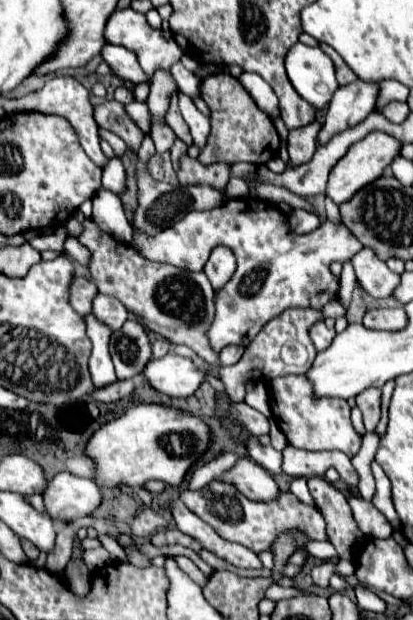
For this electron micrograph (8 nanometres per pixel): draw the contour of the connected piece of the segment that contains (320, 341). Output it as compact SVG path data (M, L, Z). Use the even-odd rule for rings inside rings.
M318 322L316 326L312 326L310 336L312 336L312 342L314 342L316 350L326 350L326 348L332 344L336 332L334 332L334 330L328 330L324 322Z

